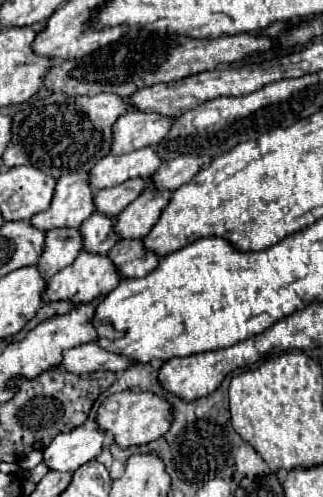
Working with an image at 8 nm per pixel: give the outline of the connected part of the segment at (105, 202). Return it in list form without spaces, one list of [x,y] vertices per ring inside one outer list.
[[[132,178],[118,186],[98,190],[94,196],[96,212],[116,216],[120,214],[120,210],[124,210],[124,206],[134,202],[146,188],[148,188],[148,178]]]

